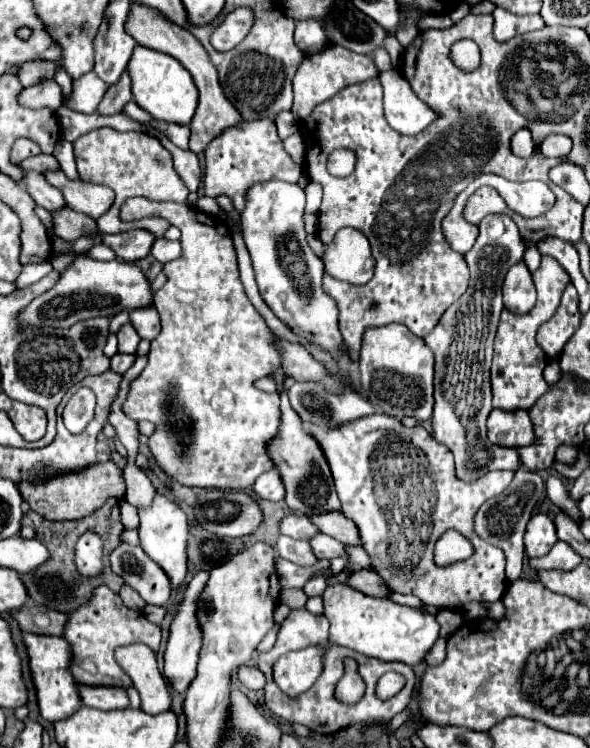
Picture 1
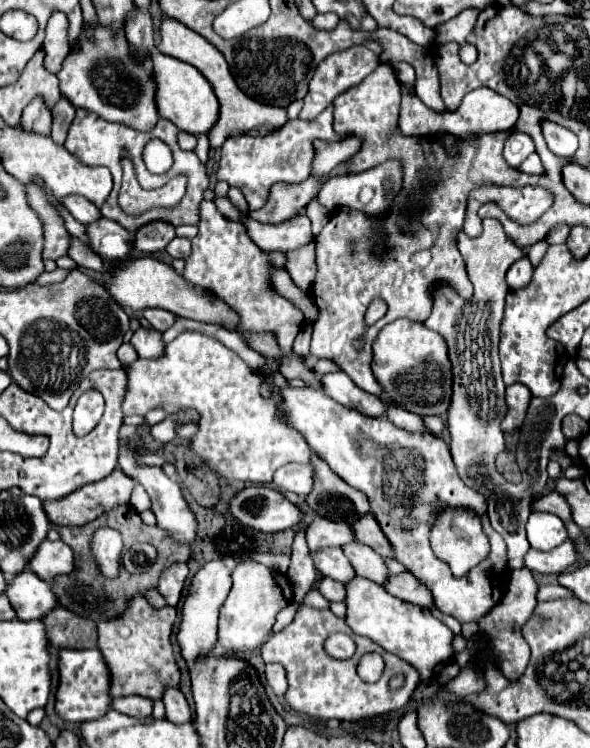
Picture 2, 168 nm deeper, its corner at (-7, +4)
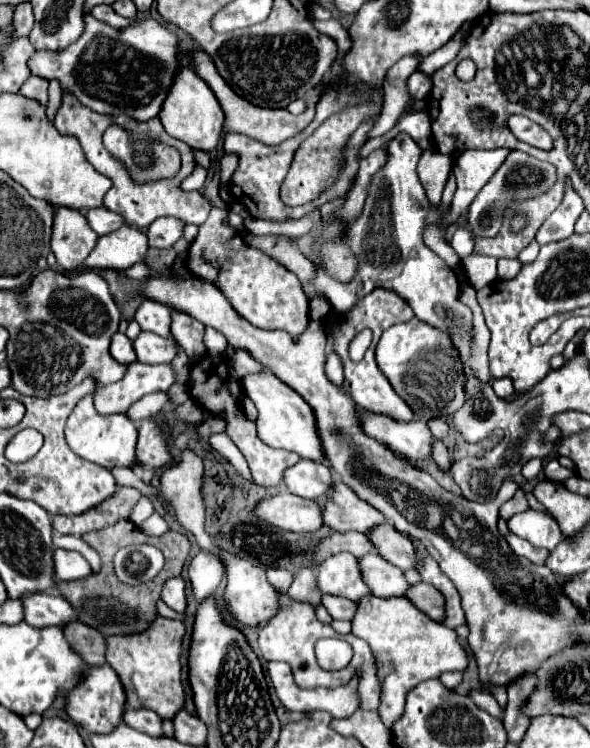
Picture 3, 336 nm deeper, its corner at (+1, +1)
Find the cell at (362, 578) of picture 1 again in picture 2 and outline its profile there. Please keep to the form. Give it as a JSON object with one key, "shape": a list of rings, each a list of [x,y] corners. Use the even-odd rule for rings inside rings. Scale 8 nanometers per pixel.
{"shape":[[[411,572],[389,576],[389,580],[383,586],[387,592],[391,592],[393,596],[397,596],[405,602],[413,602],[421,608],[433,608],[433,596],[431,596],[429,588],[423,586]]]}

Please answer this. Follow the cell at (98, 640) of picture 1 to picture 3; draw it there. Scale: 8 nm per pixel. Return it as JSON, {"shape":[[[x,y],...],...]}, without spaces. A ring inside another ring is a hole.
{"shape":[[[157,617],[153,627],[141,635],[109,635],[105,637],[107,651],[105,659],[115,669],[127,695],[127,707],[131,709],[151,709],[163,719],[173,719],[173,715],[183,707],[183,687],[181,687],[181,639],[185,627],[183,621]]]}

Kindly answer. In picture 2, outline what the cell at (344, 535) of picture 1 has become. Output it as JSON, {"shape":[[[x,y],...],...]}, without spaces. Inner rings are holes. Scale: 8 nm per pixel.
{"shape":[[[373,514],[363,516],[359,520],[359,524],[353,526],[353,530],[357,532],[357,542],[363,542],[363,544],[371,546],[379,556],[383,556],[383,558],[393,558],[395,556],[393,546],[385,538],[385,534],[383,534],[379,522],[373,518]]]}

